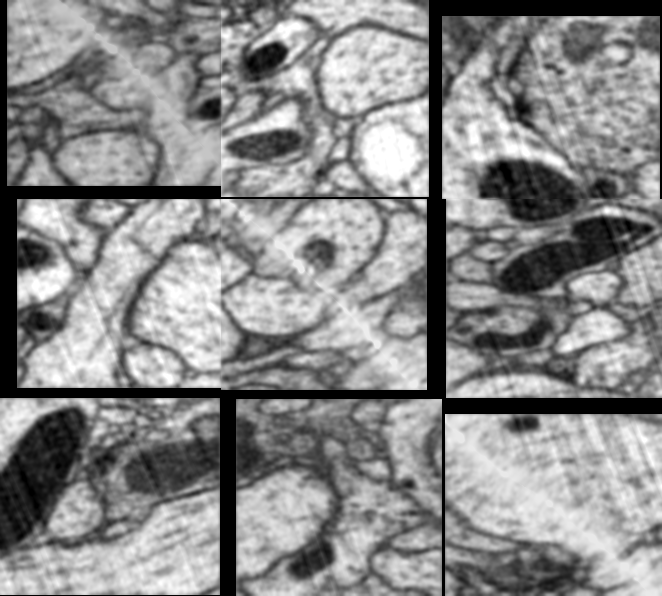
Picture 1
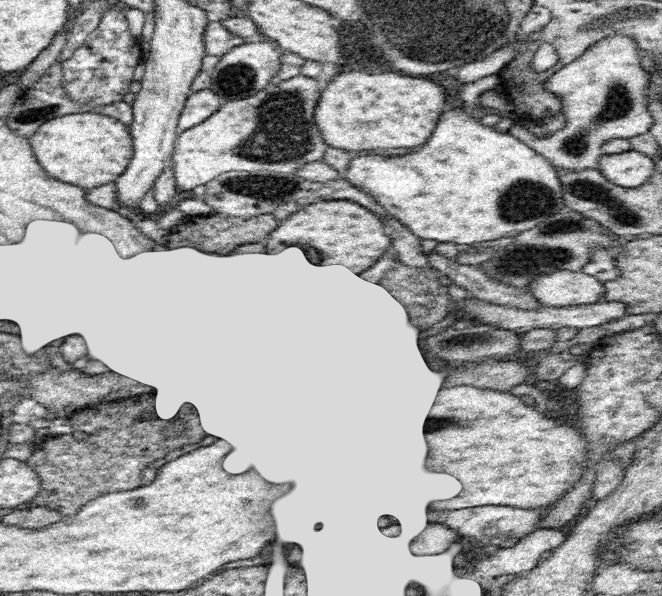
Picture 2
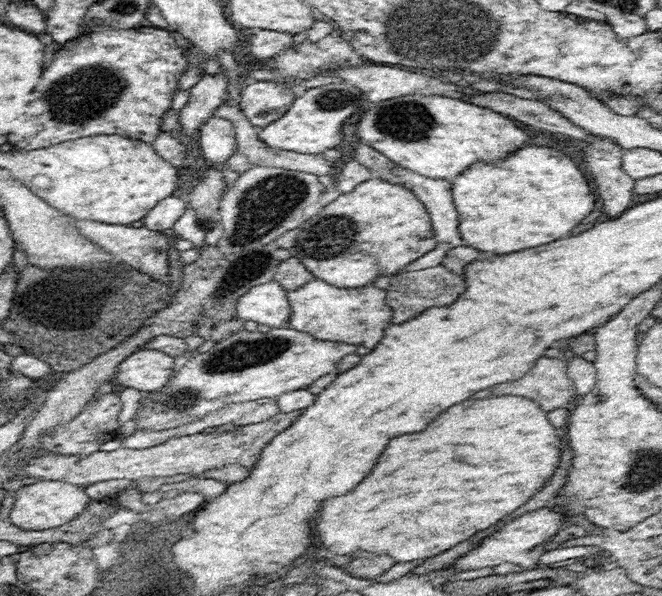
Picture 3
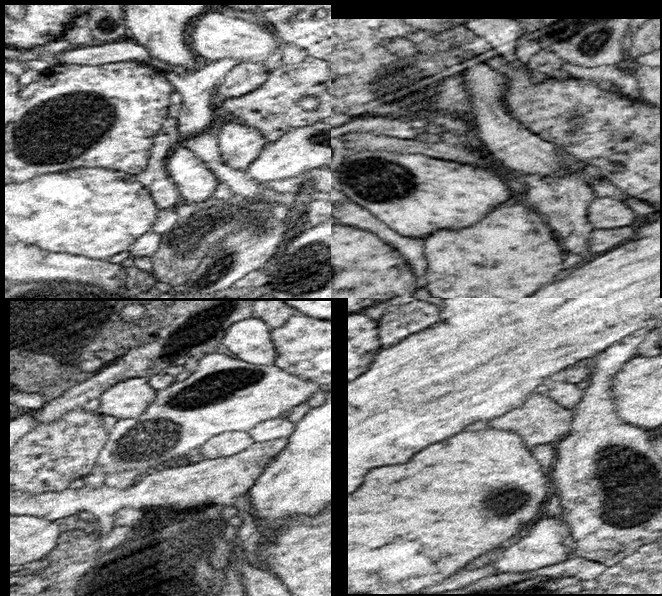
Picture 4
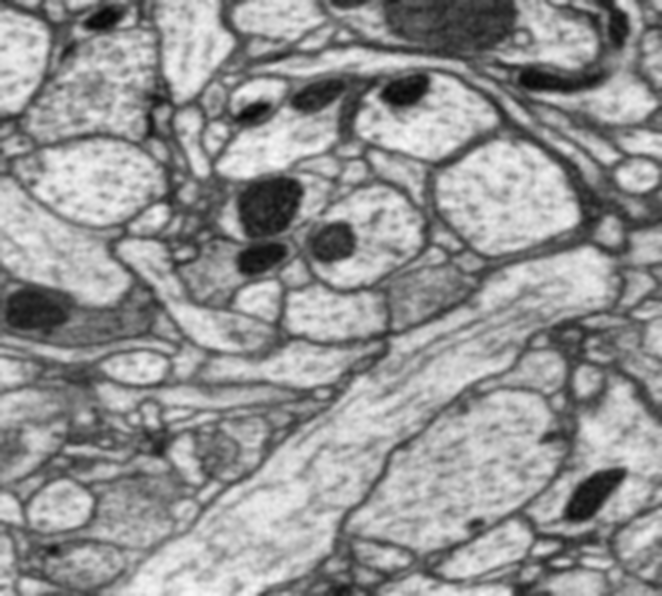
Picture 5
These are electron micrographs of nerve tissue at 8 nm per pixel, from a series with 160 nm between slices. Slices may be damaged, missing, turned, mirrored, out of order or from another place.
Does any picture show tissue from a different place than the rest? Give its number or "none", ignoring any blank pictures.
none

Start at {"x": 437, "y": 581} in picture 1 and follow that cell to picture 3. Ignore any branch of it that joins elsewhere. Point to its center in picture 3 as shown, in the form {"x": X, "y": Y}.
{"x": 514, "y": 543}

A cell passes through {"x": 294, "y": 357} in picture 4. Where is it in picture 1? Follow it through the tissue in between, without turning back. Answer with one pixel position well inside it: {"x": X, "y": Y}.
{"x": 266, "y": 307}

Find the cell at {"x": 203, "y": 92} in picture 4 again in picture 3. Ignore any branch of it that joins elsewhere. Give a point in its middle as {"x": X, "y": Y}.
{"x": 210, "y": 94}

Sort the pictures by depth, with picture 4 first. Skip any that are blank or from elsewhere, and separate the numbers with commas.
4, 3, 5, 2, 1

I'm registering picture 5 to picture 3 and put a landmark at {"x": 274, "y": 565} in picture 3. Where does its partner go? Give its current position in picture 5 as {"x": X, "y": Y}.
{"x": 286, "y": 568}

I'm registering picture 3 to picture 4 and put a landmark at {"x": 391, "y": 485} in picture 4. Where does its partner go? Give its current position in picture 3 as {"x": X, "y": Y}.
{"x": 407, "y": 456}

